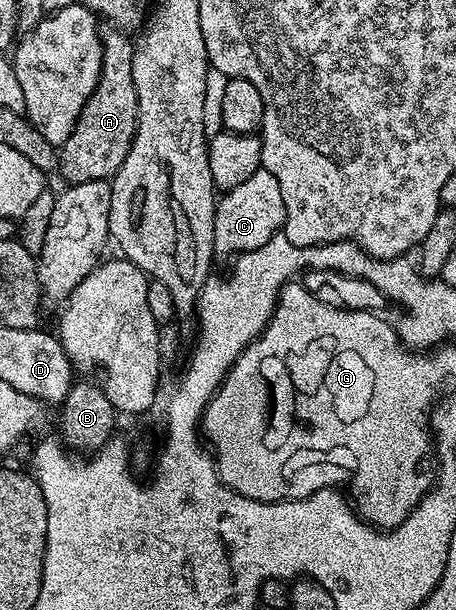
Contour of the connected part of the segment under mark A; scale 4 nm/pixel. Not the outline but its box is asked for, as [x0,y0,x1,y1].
[57,25,139,184]

